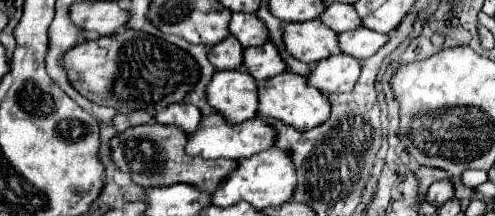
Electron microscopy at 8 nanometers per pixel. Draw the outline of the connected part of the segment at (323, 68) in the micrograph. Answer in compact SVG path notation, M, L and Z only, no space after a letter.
M333 55L333 59L321 59L311 73L307 83L317 87L321 93L349 93L361 73L361 63L349 55Z

